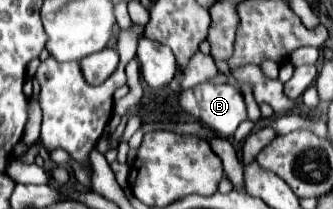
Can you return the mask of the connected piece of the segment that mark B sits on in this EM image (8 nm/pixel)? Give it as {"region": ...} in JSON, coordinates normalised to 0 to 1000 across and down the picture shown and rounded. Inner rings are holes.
{"region":[[[592,402],[538,450],[538,526],[610,584],[664,660],[694,651],[742,565],[730,459],[688,402]]]}

